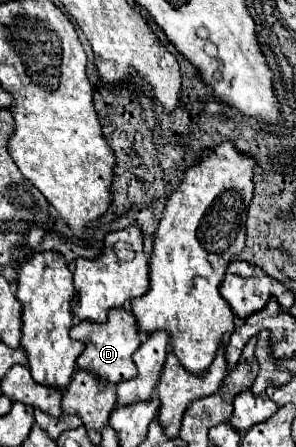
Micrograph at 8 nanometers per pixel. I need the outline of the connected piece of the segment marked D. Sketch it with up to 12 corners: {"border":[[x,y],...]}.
{"border":[[112,309],[106,323],[76,321],[86,345],[78,367],[100,385],[138,375],[142,345],[134,315]]}

